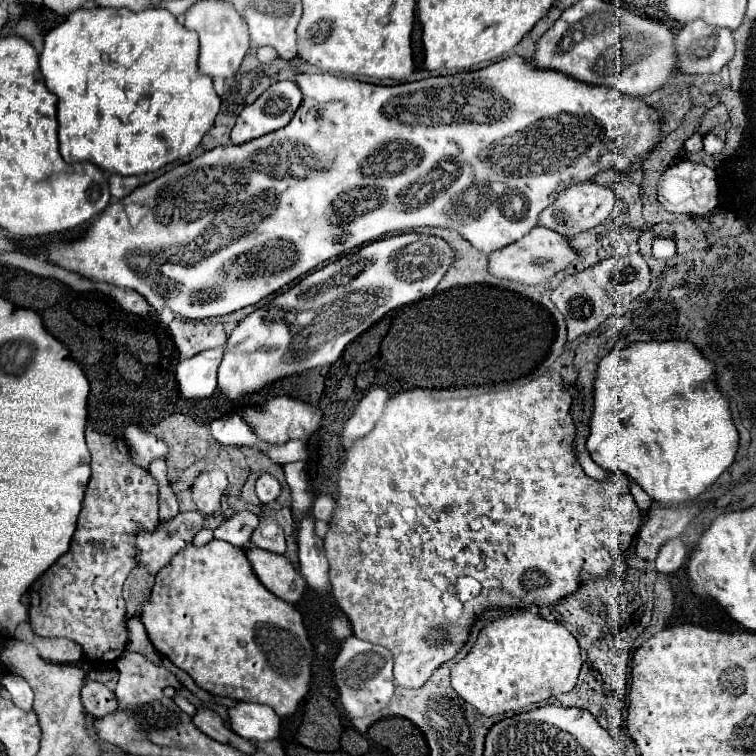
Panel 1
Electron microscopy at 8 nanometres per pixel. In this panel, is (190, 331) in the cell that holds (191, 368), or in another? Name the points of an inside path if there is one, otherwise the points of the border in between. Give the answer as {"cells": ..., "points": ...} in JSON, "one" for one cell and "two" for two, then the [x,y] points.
{"cells":"two","points":[[179,360],[183,361],[187,358],[191,358],[191,356],[194,356],[195,354],[200,354],[205,350],[210,350],[219,346],[226,345]]}

